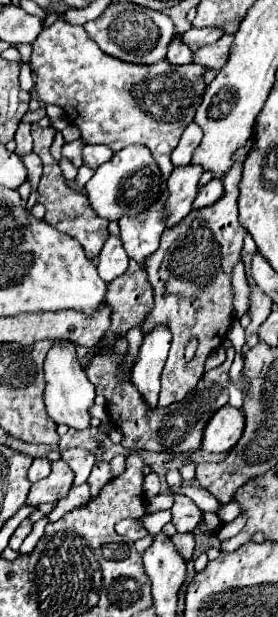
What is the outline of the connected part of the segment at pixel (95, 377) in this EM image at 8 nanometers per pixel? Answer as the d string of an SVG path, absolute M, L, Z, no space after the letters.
M227 347L227 361L207 373L203 373L199 385L195 387L195 393L191 397L183 399L179 405L171 405L171 409L155 409L155 413L147 413L147 405L143 405L143 397L139 397L139 391L133 387L131 381L115 383L115 373L121 363L121 357L115 357L113 351L101 351L89 367L85 369L89 381L95 385L97 395L103 395L107 399L107 411L111 421L121 427L123 441L121 445L125 449L147 449L147 451L163 451L163 453L183 453L183 451L195 451L199 449L203 425L207 425L211 413L221 409L227 401L227 381L229 381L229 367L235 357L235 347Z

